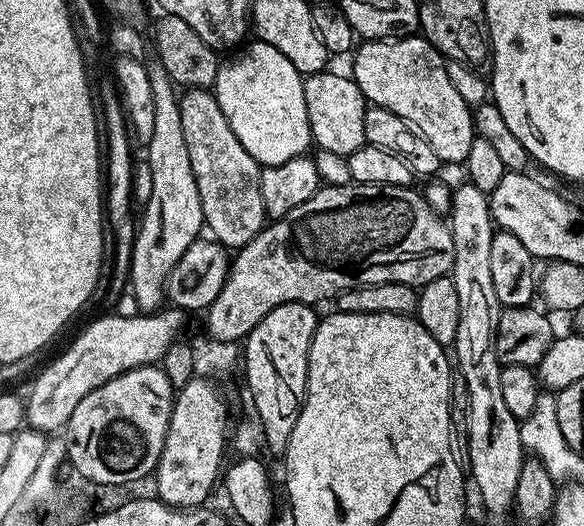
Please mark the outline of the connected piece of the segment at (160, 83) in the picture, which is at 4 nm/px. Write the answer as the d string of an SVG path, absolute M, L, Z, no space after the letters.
M157 57L145 62L150 89L154 94L154 128L146 140L150 195L144 209L144 217L137 226L136 239L132 245L129 288L141 312L157 312L166 297L169 274L178 258L186 253L193 241L204 229L204 214L197 181L183 136L179 94L172 78Z

